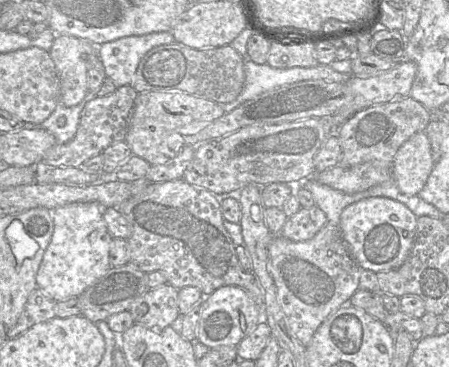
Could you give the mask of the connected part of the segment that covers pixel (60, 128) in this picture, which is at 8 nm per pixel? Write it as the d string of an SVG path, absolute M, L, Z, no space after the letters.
M88 91L84 99L73 107L65 107L58 103L52 114L41 123L25 123L25 129L45 129L56 139L57 144L64 144L74 138L80 123L81 113L85 105L97 97Z

